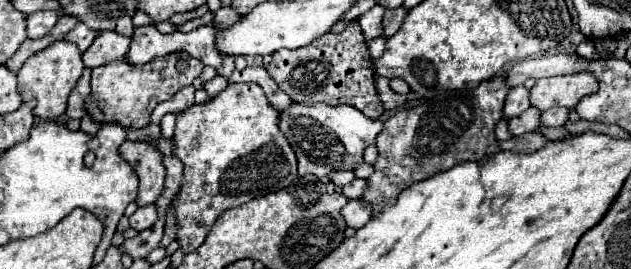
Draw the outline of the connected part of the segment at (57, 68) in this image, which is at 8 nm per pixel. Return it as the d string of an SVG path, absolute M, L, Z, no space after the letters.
M62 40L62 42L54 42L48 48L40 50L38 54L30 56L24 66L18 72L18 84L24 96L24 102L28 100L36 100L34 106L34 116L42 118L42 120L56 120L66 112L66 102L70 92L76 88L84 64L82 64L82 52L76 48L76 44Z

